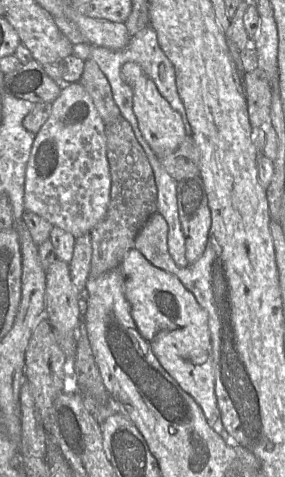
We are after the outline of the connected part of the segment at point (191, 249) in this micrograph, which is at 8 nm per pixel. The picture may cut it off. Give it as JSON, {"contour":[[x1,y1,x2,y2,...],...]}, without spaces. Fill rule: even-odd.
{"contour":[[200,175,178,181,177,206,185,238,186,259,193,264,206,249,212,223,206,189]]}

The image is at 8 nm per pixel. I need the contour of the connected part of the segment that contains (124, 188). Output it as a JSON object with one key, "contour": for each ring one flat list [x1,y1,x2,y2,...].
{"contour":[[120,116,105,125,107,158,111,175,110,201,105,217,91,230,92,261,88,283,120,267,135,237,147,220,157,212,158,190,151,164,130,123]]}

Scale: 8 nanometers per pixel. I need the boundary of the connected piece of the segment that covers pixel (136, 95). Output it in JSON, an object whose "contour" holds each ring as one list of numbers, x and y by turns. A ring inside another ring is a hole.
{"contour":[[129,61,123,64,121,77,133,90,133,111,140,131,151,150,158,158,173,153,187,135,181,114,160,94,155,83,138,63]]}

